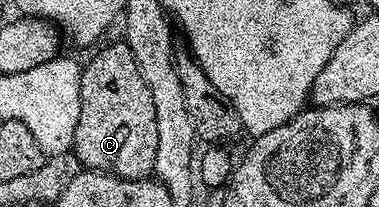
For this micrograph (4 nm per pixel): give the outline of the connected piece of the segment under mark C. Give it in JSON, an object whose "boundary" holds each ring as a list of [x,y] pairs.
{"boundary":[[[126,43],[104,44],[82,69],[80,122],[76,122],[72,151],[83,169],[106,172],[122,180],[144,180],[156,166],[152,90],[148,90],[148,82],[144,82],[144,74],[140,74],[140,66],[136,66],[136,58]]]}

